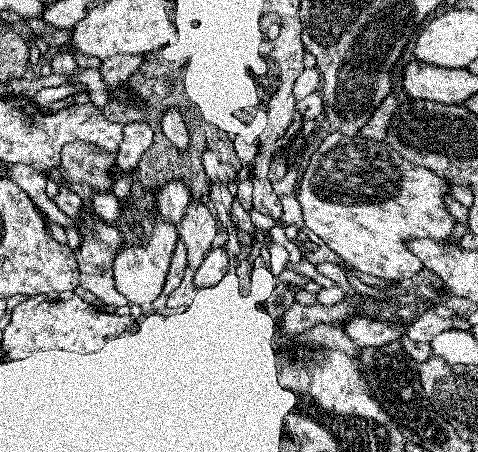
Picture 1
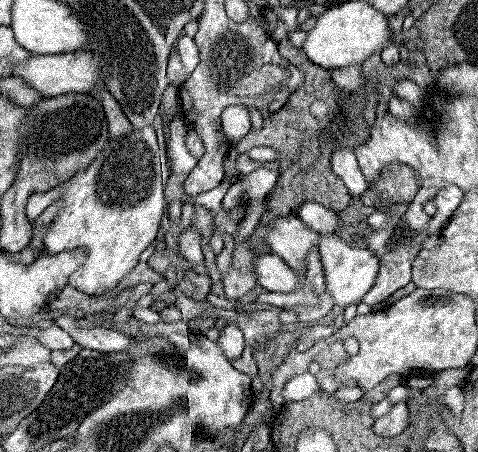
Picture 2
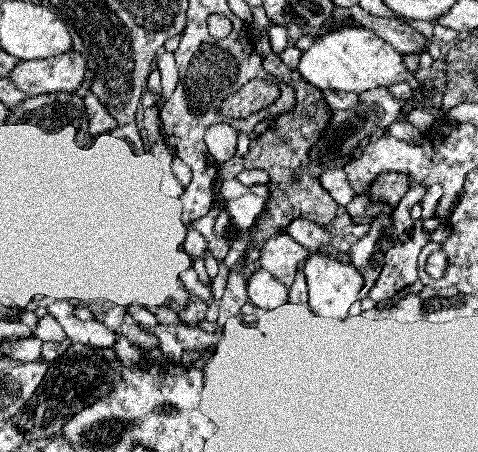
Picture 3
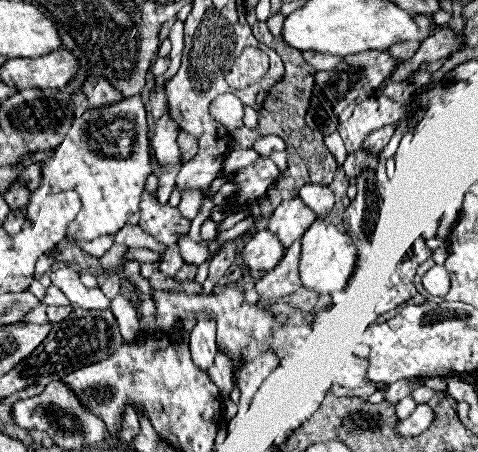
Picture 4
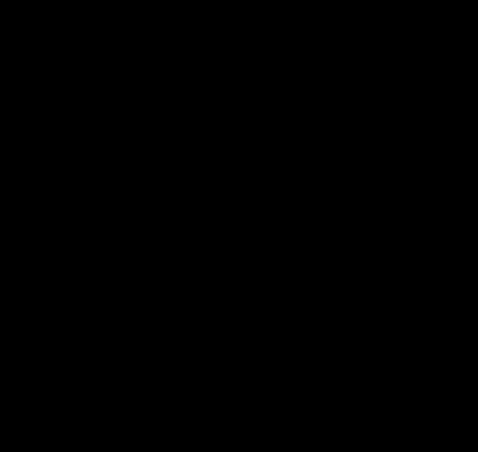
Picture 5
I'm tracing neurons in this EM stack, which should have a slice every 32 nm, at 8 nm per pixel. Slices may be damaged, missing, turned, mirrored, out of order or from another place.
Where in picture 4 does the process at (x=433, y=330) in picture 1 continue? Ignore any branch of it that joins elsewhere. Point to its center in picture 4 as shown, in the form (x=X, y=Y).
(x=53, y=298)

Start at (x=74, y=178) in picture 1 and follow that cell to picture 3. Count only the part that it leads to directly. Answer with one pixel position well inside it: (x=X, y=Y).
(x=389, y=188)

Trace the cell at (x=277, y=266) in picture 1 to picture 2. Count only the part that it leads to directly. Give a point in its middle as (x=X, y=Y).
(x=190, y=243)

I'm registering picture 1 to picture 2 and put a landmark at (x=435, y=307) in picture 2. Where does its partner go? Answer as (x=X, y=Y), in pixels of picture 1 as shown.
(x=51, y=309)

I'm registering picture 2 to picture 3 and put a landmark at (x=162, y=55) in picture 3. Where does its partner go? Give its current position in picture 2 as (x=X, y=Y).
(x=183, y=36)

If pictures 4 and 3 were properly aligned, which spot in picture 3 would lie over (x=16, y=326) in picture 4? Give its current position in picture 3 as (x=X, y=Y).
(x=13, y=366)

